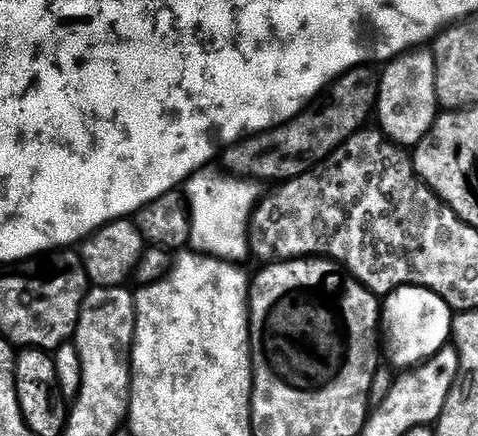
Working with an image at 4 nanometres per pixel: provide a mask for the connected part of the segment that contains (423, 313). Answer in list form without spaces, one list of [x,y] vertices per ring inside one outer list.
[[[402,286],[400,290],[395,290],[393,293],[386,295],[382,299],[381,302],[381,330],[385,335],[385,354],[391,357],[391,362],[396,366],[397,369],[401,370],[399,372],[407,372],[412,368],[420,367],[424,363],[430,361],[432,357],[434,357],[435,353],[443,346],[448,345],[452,341],[451,337],[451,320],[453,317],[453,311],[450,306],[447,305],[447,301],[445,301],[441,296],[437,296],[431,290],[426,290],[425,288],[421,288],[420,286]]]

